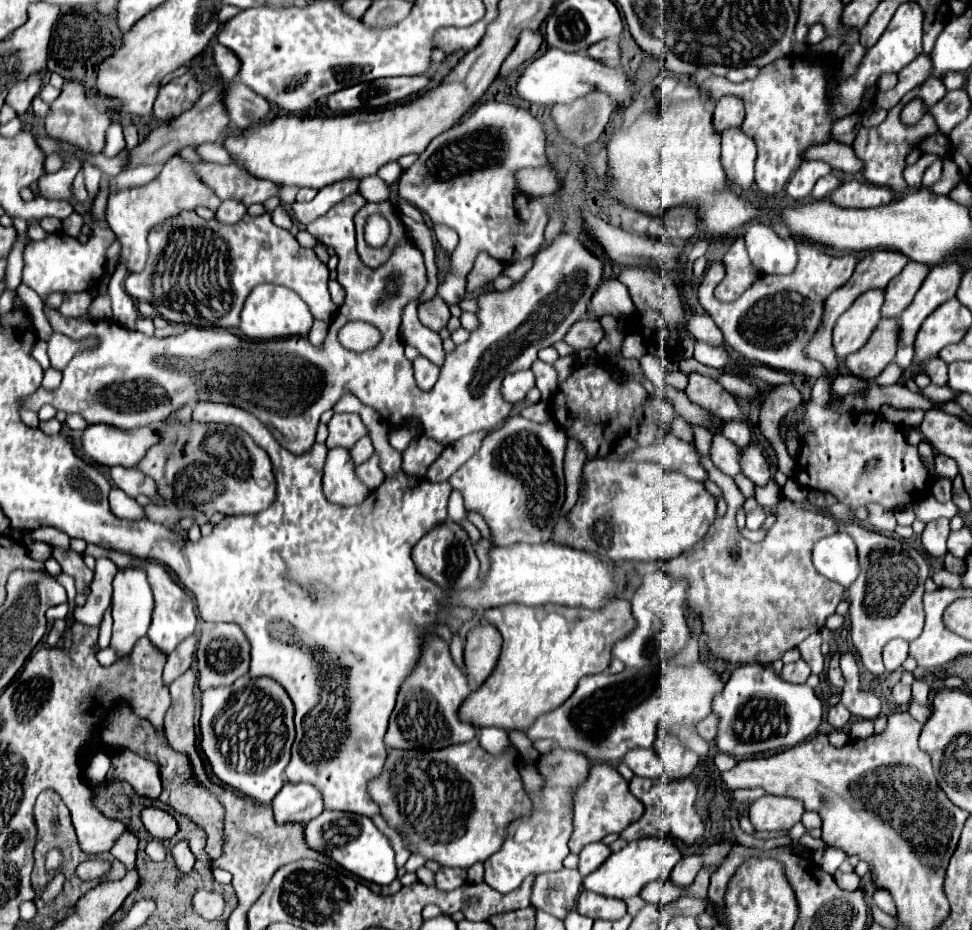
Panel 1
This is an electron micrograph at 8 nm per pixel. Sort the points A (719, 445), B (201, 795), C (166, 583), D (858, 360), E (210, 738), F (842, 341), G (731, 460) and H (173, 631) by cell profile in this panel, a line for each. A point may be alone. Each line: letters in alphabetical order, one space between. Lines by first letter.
A G
B
C H
D
E
F

